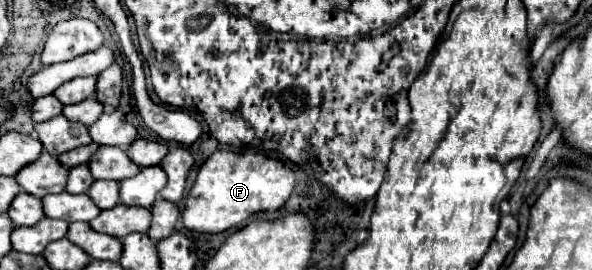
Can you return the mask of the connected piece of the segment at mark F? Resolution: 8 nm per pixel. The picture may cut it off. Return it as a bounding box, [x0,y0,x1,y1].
[183,150,295,234]

